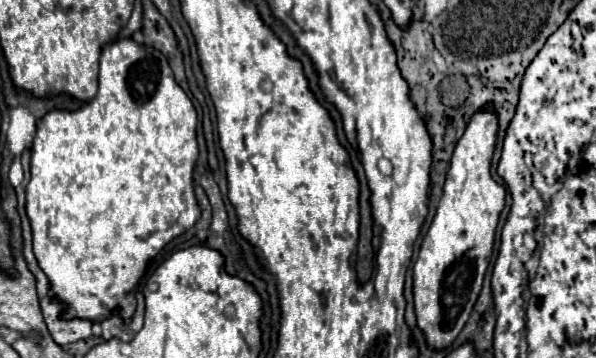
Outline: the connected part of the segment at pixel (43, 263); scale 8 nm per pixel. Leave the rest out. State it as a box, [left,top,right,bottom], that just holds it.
[26,40,200,324]

